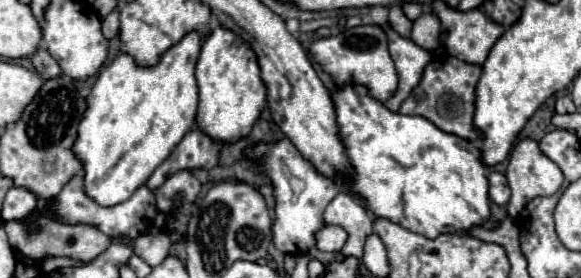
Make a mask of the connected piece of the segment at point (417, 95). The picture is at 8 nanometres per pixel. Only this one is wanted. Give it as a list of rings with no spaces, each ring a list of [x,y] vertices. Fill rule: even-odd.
[[[451,55],[435,57],[427,65],[419,85],[401,103],[399,113],[403,113],[403,115],[421,115],[421,117],[429,119],[441,131],[453,133],[453,135],[469,139],[469,141],[481,139],[481,131],[473,125],[475,87],[477,87],[477,81],[481,77],[481,71],[483,71],[481,65],[471,65],[471,63],[465,63],[465,61],[461,61],[457,57],[451,57]]]

